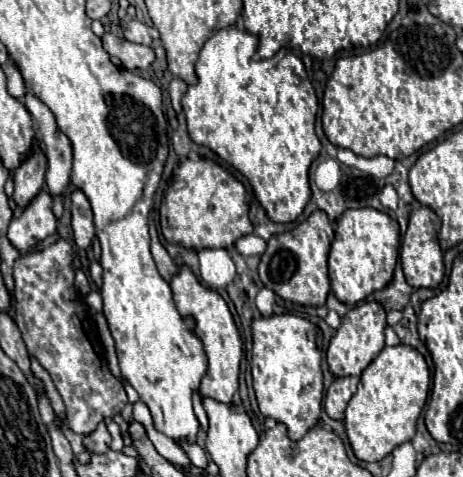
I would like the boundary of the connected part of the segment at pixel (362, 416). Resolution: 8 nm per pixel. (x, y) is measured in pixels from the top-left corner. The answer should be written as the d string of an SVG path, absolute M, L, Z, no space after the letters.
M410 345L384 347L380 355L362 371L358 391L346 407L346 433L354 455L362 461L382 461L394 447L412 441L416 421L428 399L430 371L424 355Z

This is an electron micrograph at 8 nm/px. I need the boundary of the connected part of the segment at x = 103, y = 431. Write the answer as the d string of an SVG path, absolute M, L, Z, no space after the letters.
M104 425L96 427L92 433L84 437L84 447L92 453L106 453L110 449L110 443L112 443L112 437Z

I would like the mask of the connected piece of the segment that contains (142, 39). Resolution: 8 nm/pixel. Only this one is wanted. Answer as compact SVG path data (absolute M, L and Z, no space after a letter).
M132 19L128 21L124 27L124 37L132 43L140 43L140 45L150 45L152 43L152 37L148 33L148 27L144 23L140 23L138 19Z

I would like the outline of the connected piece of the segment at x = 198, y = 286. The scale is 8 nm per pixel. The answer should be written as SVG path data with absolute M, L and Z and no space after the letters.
M188 265L178 267L178 273L172 275L170 287L174 291L174 301L176 301L178 311L182 315L192 315L196 319L196 335L202 339L204 349L206 349L208 371L202 377L200 395L214 397L222 403L232 403L234 393L238 391L238 365L242 357L242 339L226 301L214 289L204 287Z

